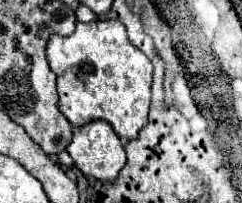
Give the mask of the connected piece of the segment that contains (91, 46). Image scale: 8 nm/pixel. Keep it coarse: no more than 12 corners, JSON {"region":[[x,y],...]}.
{"region":[[118,20],[54,34],[46,56],[70,124],[148,124],[152,62]]}

